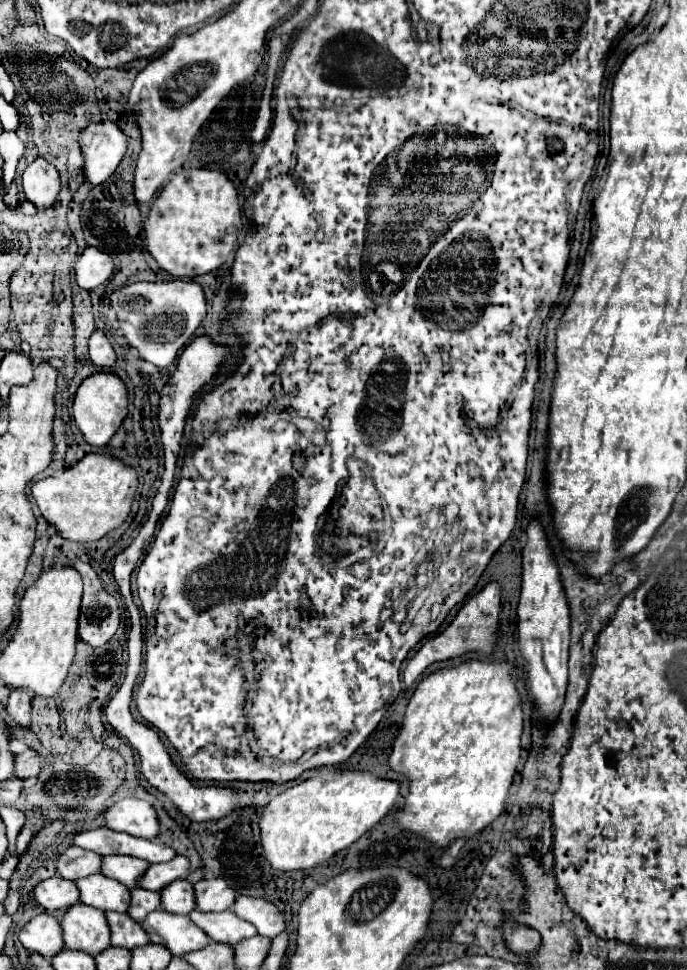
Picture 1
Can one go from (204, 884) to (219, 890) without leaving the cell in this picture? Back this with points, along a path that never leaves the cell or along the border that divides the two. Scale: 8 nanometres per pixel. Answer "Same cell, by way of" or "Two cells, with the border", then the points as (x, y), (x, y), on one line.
Same cell, by way of (215, 887)

